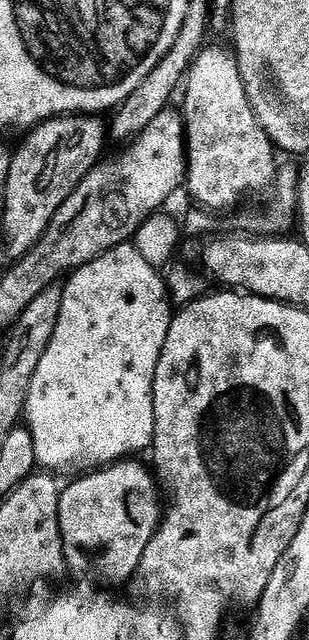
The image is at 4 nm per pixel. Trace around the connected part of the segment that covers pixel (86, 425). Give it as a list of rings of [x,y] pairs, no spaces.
[[[133,241],[115,245],[68,272],[61,288],[59,321],[55,321],[55,333],[51,333],[39,365],[35,365],[23,412],[34,457],[42,468],[53,473],[84,473],[115,459],[141,453],[137,451],[144,447],[146,450],[152,444],[155,361],[159,361],[159,349],[163,349],[163,337],[167,337],[171,318],[167,279],[160,273]]]

